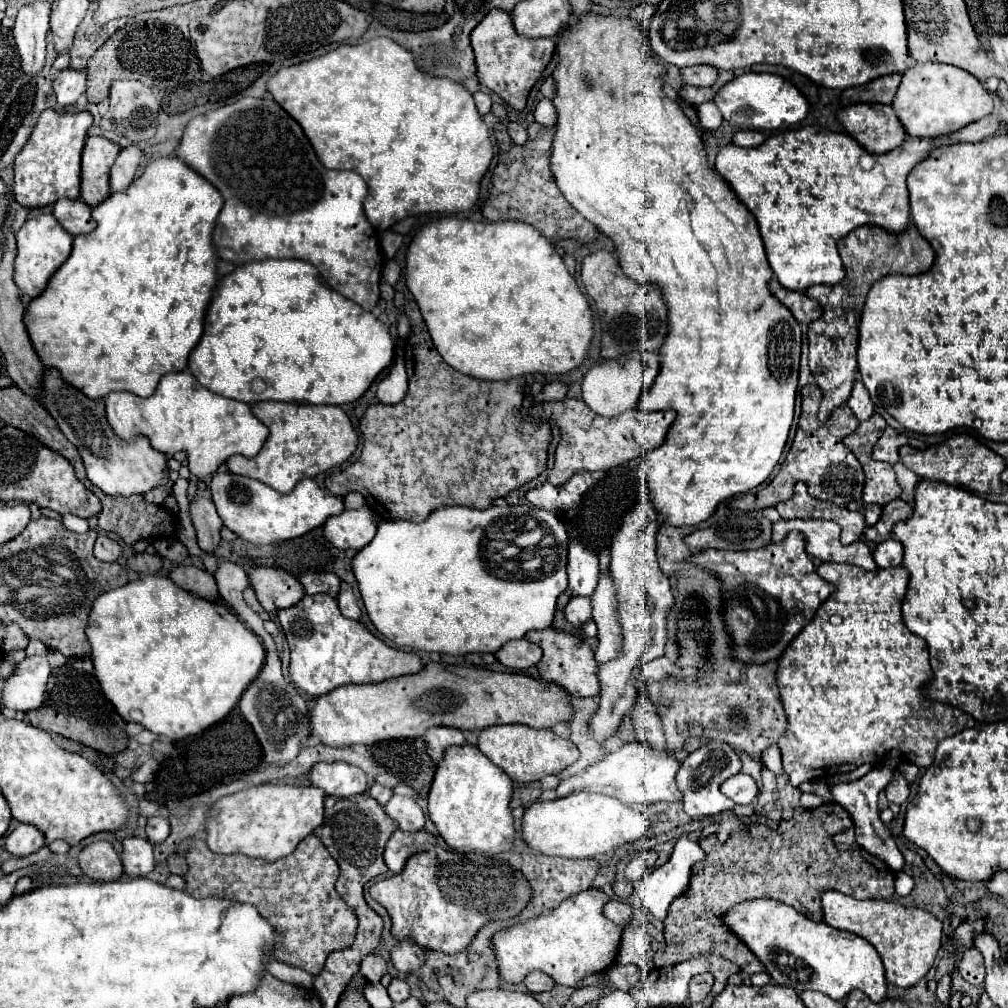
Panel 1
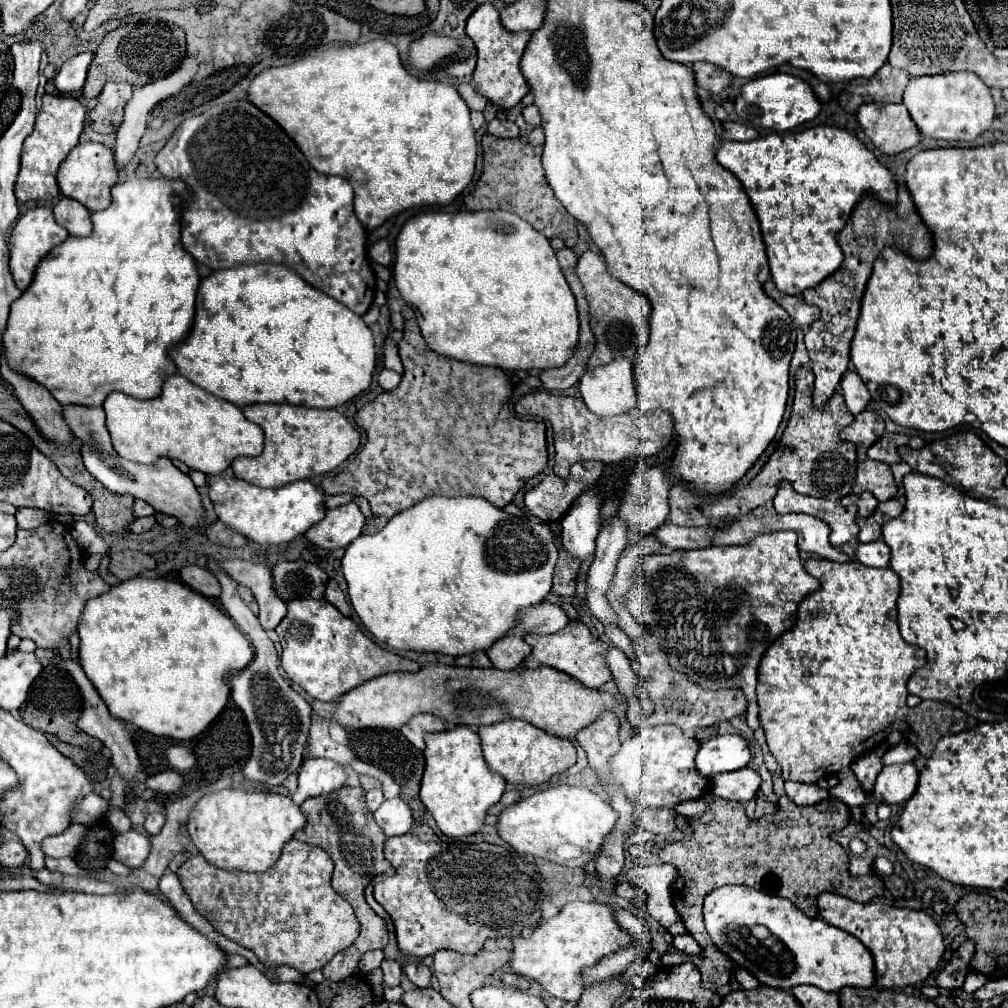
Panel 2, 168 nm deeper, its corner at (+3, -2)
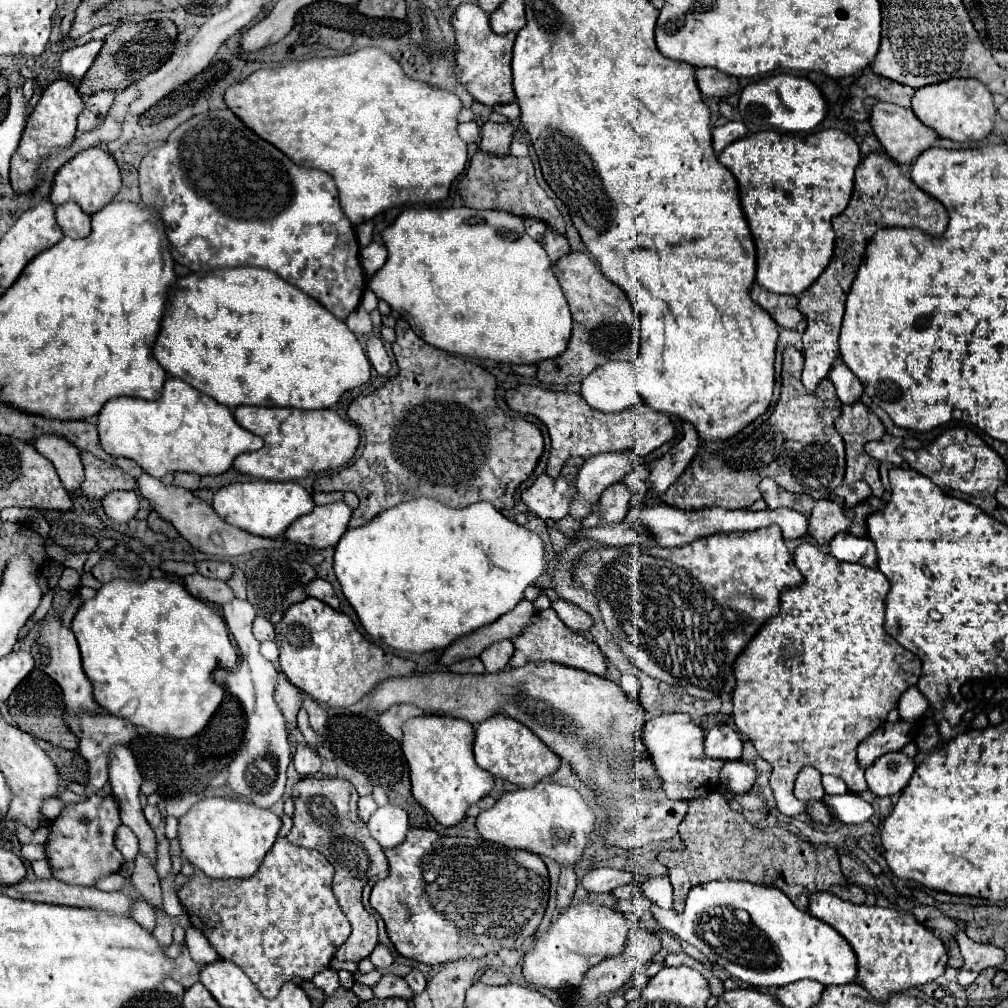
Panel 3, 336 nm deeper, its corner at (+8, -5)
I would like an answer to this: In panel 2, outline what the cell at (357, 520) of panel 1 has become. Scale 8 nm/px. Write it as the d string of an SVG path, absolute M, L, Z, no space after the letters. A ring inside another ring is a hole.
M346 503L336 509L328 509L326 517L306 531L306 539L322 549L338 549L350 545L362 535L366 517L356 503Z

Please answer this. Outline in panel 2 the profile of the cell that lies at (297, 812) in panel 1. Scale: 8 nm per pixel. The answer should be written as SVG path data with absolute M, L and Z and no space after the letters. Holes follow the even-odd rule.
M222 789L204 795L188 817L188 833L196 849L216 867L226 871L264 871L270 869L286 841L306 823L304 813L290 797L278 793L258 793L242 789Z

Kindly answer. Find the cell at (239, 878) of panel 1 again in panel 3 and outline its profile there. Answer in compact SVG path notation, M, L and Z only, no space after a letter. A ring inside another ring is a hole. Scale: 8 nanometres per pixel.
M277 838L261 868L251 878L215 880L197 870L189 882L179 888L177 896L187 910L191 924L205 934L219 956L237 964L265 998L275 998L281 986L295 976L311 980L317 972L329 968L335 952L351 936L351 924L331 892L331 880L333 866L321 852L293 846L287 838Z

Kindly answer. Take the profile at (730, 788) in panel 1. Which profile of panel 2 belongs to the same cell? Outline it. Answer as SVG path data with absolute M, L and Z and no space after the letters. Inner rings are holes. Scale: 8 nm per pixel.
M750 767L720 773L712 777L712 793L722 799L732 799L746 803L756 797L756 791L760 787L760 775L752 771Z

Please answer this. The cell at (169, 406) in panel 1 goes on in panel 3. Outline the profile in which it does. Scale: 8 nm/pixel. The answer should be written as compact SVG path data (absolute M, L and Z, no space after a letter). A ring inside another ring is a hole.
M169 376L163 394L147 402L143 398L111 398L97 414L101 446L107 454L135 460L147 474L163 478L167 472L195 472L199 476L225 474L239 454L255 452L263 440L241 428L231 410L211 396L201 394L181 378Z

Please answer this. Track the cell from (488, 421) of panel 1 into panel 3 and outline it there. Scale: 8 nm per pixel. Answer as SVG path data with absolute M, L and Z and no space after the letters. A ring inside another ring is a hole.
M399 320L397 326L395 326L395 332L397 332L397 340L393 344L393 354L395 354L395 360L399 364L399 372L395 378L387 380L387 384L379 390L375 390L373 394L369 396L363 396L363 398L355 398L347 410L347 416L353 424L361 426L363 432L365 432L365 448L363 448L363 454L359 456L359 460L355 460L351 466L339 470L339 472L333 472L329 476L319 476L315 480L315 492L335 492L335 490L341 490L341 492L347 492L347 490L353 490L357 496L359 496L359 508L353 510L353 518L349 522L349 528L359 528L363 524L367 524L369 520L373 520L375 516L379 516L383 510L387 508L393 508L405 500L411 500L411 498L419 498L419 496L427 496L427 498L435 498L439 500L441 504L445 506L451 506L451 508L463 508L463 506L469 506L473 502L491 502L497 510L505 510L505 508L513 508L513 494L517 490L517 486L521 482L525 482L531 472L535 470L541 454L543 454L543 436L541 436L541 430L527 422L527 420L521 420L521 418L511 418L507 416L503 410L499 410L497 402L495 402L495 378L481 366L473 364L473 362L467 362L459 356L453 356L453 354L447 354L443 350L437 350L429 344L425 344L413 330L411 326L407 324L407 320Z

